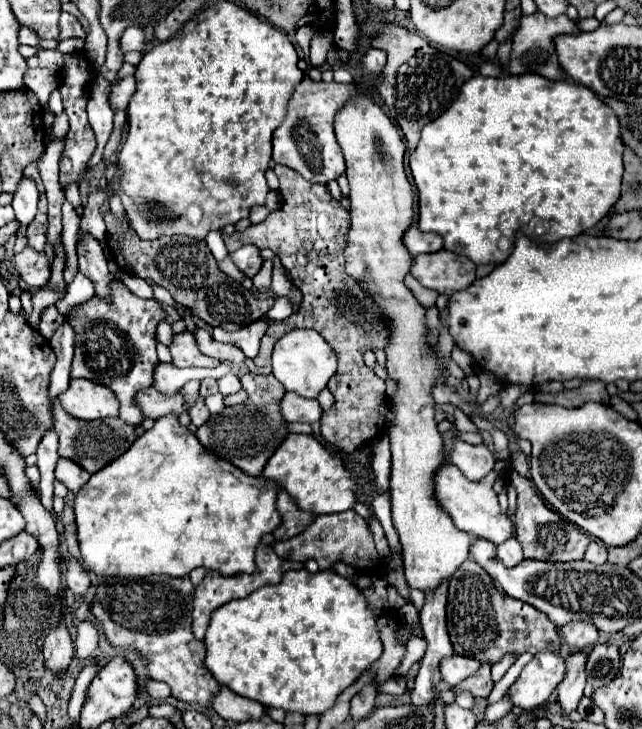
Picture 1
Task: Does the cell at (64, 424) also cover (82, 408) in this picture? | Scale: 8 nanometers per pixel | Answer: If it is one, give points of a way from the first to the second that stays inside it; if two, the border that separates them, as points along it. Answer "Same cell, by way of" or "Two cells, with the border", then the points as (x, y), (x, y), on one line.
Two cells, with the border (58, 400), (62, 409), (70, 417), (80, 421), (97, 421), (98, 419), (104, 420), (108, 417), (118, 416)

